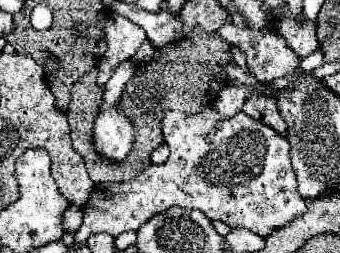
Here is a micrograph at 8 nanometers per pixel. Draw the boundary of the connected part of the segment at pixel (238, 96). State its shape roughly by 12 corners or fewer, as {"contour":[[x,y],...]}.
{"contour":[[228,85],[218,94],[214,108],[224,118],[240,112],[255,87]]}

